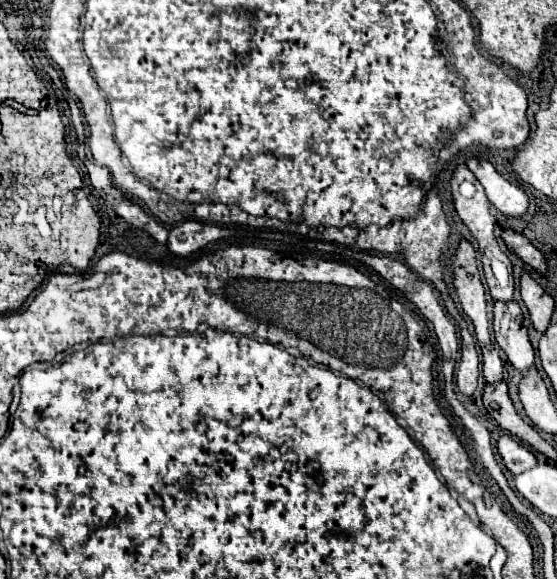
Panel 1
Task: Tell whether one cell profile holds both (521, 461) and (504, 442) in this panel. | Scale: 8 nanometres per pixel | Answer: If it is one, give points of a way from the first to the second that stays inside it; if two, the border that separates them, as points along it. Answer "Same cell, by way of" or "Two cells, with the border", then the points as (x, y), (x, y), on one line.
Same cell, by way of (517, 452)

